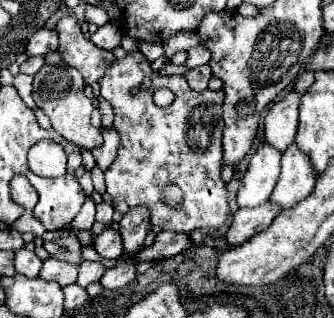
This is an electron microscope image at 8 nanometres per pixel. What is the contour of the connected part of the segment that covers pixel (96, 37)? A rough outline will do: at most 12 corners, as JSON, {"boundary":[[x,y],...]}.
{"boundary":[[113,23],[101,25],[91,39],[113,51],[121,45],[121,31]]}

